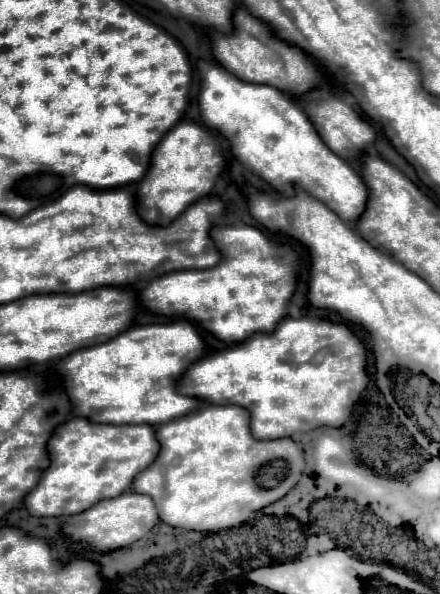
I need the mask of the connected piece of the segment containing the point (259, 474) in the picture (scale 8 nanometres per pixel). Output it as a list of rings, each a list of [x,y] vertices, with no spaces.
[[[206,403],[202,405],[196,413],[192,415],[186,415],[186,417],[180,417],[180,419],[174,419],[172,423],[166,423],[166,425],[160,425],[156,429],[156,435],[158,435],[158,441],[160,441],[160,455],[158,459],[146,469],[142,471],[136,479],[134,479],[134,485],[132,489],[136,493],[146,493],[146,495],[152,495],[158,511],[160,511],[160,519],[172,527],[180,527],[180,529],[194,529],[194,531],[218,531],[218,529],[228,529],[228,527],[236,527],[240,523],[244,523],[254,511],[260,511],[264,507],[268,507],[270,503],[282,499],[284,495],[288,495],[294,485],[298,483],[300,475],[304,473],[304,451],[302,447],[292,441],[292,439],[270,439],[270,441],[264,441],[264,439],[256,439],[250,431],[250,415],[248,411],[244,411],[244,407],[232,407],[232,405],[220,405],[216,407],[214,403]]]

